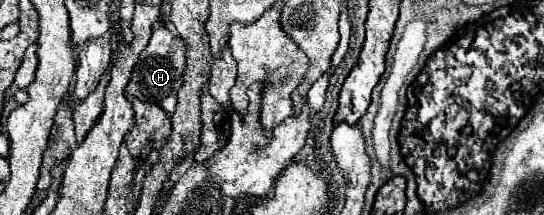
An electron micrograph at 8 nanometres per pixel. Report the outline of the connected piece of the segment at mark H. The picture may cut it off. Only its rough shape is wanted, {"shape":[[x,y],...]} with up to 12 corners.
{"shape":[[155,27],[131,73],[129,99],[173,113],[187,43]]}

